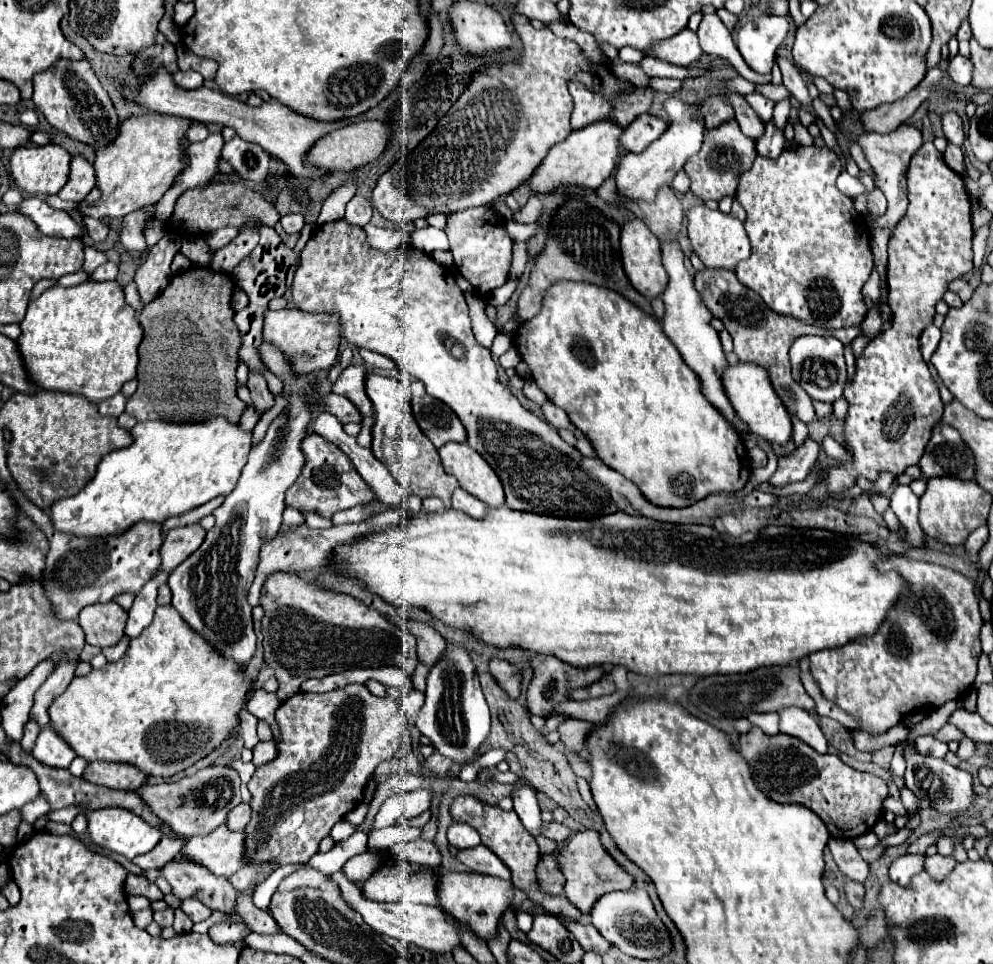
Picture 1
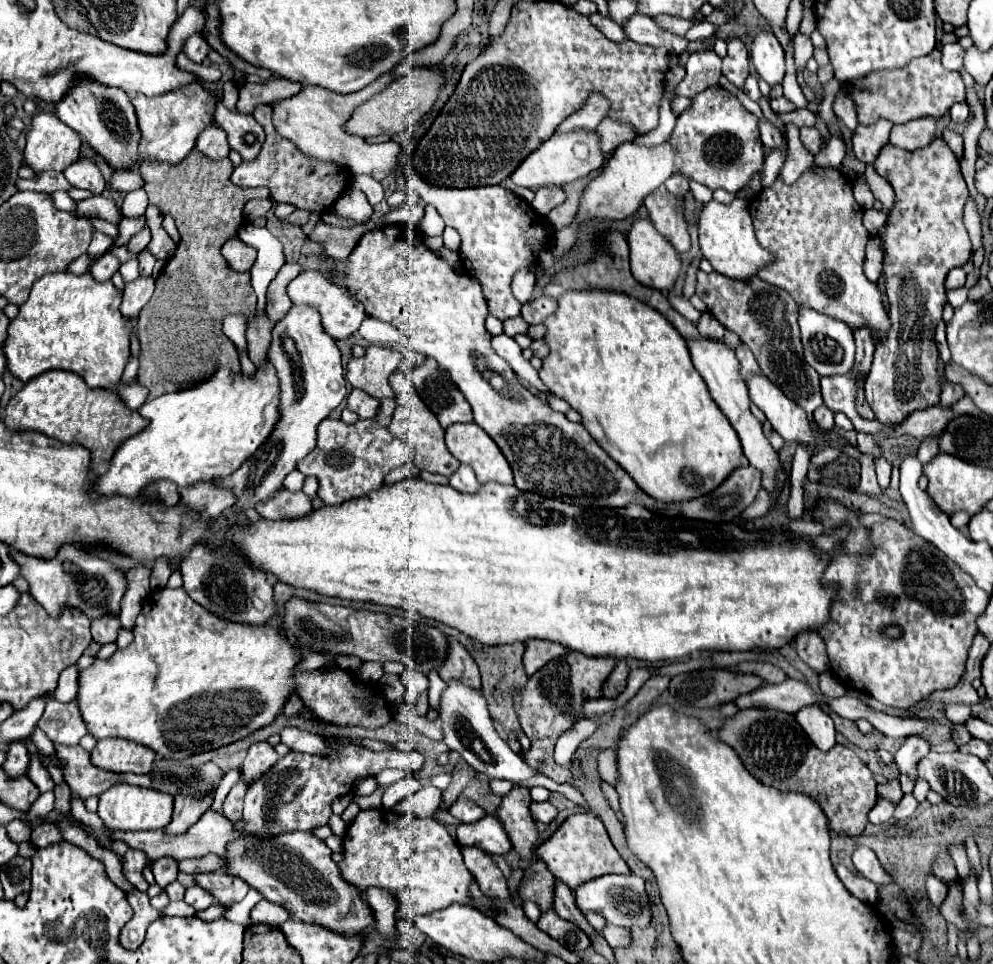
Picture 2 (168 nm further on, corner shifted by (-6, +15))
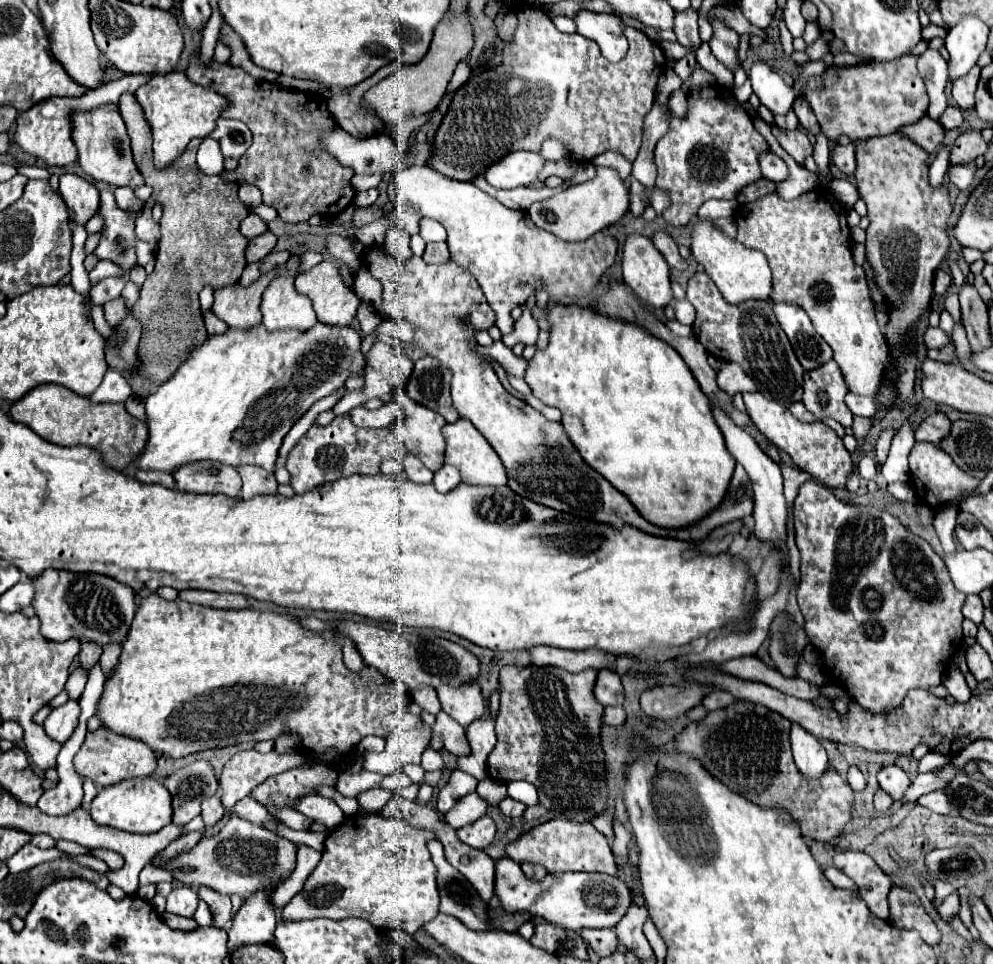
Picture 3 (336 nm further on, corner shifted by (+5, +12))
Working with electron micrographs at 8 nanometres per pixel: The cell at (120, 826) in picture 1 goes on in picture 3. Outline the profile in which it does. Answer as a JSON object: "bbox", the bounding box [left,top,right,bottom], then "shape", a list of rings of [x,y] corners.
{"bbox":[90,777,172,833],"shape":[[[154,777],[128,779],[100,789],[100,793],[92,801],[90,815],[96,823],[108,825],[120,831],[156,833],[172,821],[172,797],[170,797],[170,791]]]}

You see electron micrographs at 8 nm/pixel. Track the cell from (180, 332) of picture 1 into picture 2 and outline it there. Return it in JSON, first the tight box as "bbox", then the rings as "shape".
{"bbox":[137,150,269,398],"shape":[[[193,150],[183,164],[159,164],[147,162],[141,164],[141,176],[145,180],[145,190],[149,194],[149,204],[157,206],[165,216],[173,216],[177,230],[181,234],[181,242],[177,244],[175,254],[169,258],[165,272],[155,280],[153,298],[143,306],[137,318],[137,336],[141,342],[141,358],[139,358],[139,374],[137,382],[149,388],[149,398],[155,398],[155,382],[173,382],[175,388],[191,388],[199,382],[211,378],[221,366],[231,368],[231,372],[239,374],[239,354],[235,344],[223,334],[221,326],[227,314],[241,314],[249,318],[255,310],[257,298],[251,286],[251,276],[237,272],[229,266],[229,262],[221,256],[221,246],[227,238],[237,234],[237,228],[243,224],[243,206],[253,198],[269,198],[267,188],[241,188],[231,184],[233,164],[229,158],[211,162]]]}

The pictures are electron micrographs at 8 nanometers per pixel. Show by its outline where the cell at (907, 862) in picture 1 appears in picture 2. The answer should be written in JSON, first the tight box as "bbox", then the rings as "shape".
{"bbox":[925,874,948,904],"shape":[[[929,874],[925,878],[925,888],[927,897],[932,904],[942,904],[948,893],[948,887],[933,874]]]}

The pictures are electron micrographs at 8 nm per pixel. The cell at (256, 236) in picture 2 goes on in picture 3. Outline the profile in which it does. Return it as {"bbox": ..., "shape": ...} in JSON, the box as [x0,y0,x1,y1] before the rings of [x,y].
{"bbox":[240,261,260,285],"shape":[[[258,261],[258,263],[248,263],[246,269],[244,269],[244,273],[242,273],[242,277],[240,277],[240,283],[250,285],[250,283],[254,283],[258,277],[260,277],[260,261]]]}

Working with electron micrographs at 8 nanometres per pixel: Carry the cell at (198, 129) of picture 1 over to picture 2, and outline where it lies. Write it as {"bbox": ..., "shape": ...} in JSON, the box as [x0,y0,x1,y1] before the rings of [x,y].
{"bbox":[213,102,265,160],"shape":[[[219,102],[213,118],[217,124],[221,124],[227,130],[230,148],[239,152],[243,160],[255,160],[255,156],[259,156],[265,140],[265,132],[255,122],[253,116],[231,112]]]}

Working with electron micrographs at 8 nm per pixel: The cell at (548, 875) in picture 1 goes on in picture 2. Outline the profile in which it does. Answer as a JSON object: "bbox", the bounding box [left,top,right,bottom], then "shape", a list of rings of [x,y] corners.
{"bbox":[519,860,555,910],"shape":[[[543,860],[525,870],[525,876],[519,884],[519,896],[523,900],[533,900],[535,904],[539,904],[541,910],[553,906],[555,876],[547,868],[547,864],[543,864]]]}

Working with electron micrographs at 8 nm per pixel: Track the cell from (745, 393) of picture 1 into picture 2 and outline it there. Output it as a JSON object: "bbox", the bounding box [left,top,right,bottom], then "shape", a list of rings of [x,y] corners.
{"bbox":[747,372,817,444],"shape":[[[753,372],[747,380],[749,398],[751,402],[767,416],[773,430],[785,440],[785,442],[797,442],[797,444],[817,444],[817,438],[811,432],[807,414],[803,408],[799,408],[793,400],[789,400],[767,376]]]}

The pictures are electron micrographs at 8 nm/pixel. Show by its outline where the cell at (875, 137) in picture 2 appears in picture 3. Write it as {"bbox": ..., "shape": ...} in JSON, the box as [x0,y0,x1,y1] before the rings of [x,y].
{"bbox":[832,145,856,175],"shape":[[[836,145],[832,151],[832,163],[846,175],[852,175],[856,169],[856,159],[854,159],[854,145]]]}

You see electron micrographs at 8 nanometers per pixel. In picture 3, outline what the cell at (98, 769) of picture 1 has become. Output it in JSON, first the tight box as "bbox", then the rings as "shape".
{"bbox":[74,727,158,787],"shape":[[[100,727],[96,731],[86,733],[86,739],[84,739],[80,751],[74,755],[74,769],[78,775],[92,779],[96,785],[108,787],[108,785],[120,783],[124,779],[152,775],[158,765],[156,761],[158,761],[156,753],[146,743],[140,743],[138,739],[132,739],[126,735],[116,735],[114,731]]]}

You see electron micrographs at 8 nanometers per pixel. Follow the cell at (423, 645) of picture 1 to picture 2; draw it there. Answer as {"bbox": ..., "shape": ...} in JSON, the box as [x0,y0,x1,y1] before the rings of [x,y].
{"bbox":[439,636,481,688],"shape":[[[447,636],[447,658],[439,668],[439,676],[443,680],[461,678],[467,686],[481,688],[481,678],[475,660],[469,656],[463,644],[459,644],[459,640],[455,640],[453,636]]]}

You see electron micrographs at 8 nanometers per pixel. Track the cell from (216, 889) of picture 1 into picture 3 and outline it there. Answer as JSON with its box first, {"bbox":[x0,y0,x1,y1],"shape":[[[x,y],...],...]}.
{"bbox":[198,887,232,929],"shape":[[[200,887],[198,889],[198,897],[208,903],[212,919],[214,919],[214,927],[226,929],[226,923],[232,919],[230,897],[228,895],[220,895],[220,893],[216,893],[216,891],[208,889],[208,887]]]}

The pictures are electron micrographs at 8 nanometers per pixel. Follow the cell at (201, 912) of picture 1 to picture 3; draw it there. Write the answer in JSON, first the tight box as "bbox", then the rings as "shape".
{"bbox":[166,887,198,917],"shape":[[[176,887],[166,899],[166,911],[182,917],[192,917],[198,907],[198,895],[192,887]]]}

